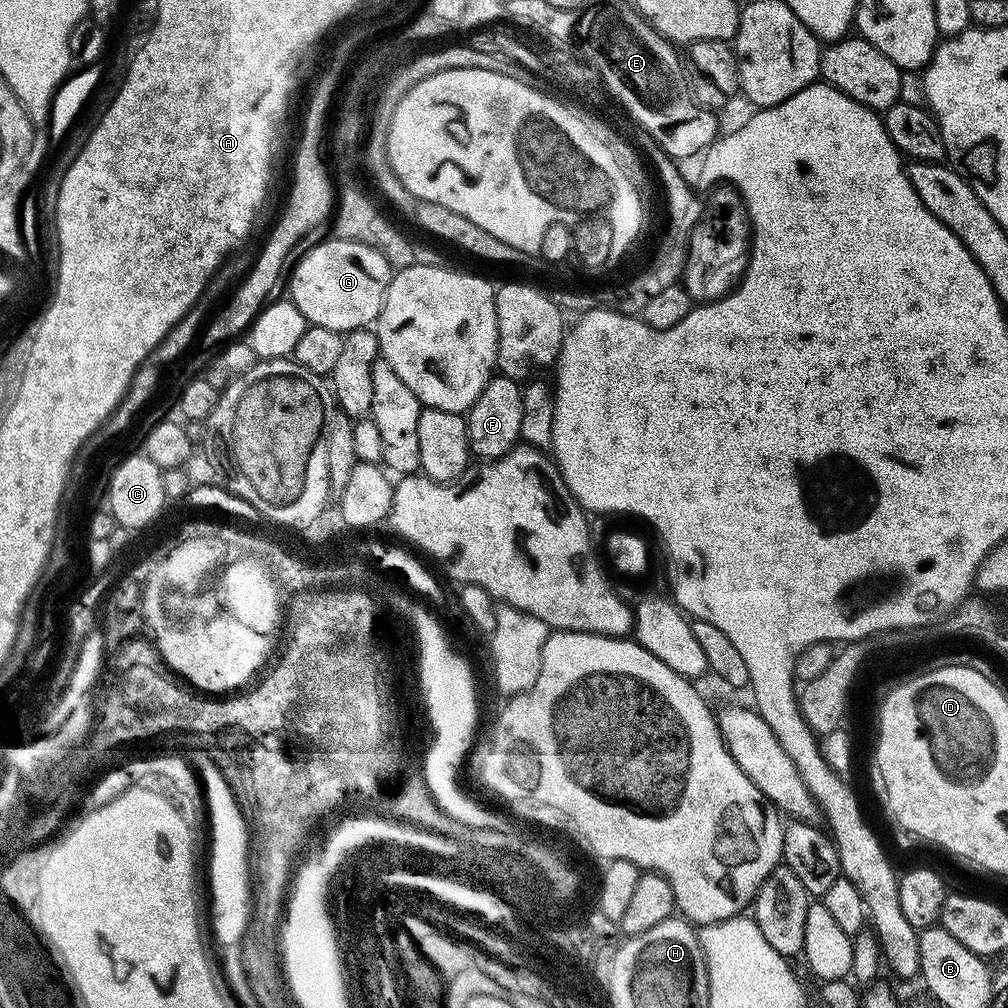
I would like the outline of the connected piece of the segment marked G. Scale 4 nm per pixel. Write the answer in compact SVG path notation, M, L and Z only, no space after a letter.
M339 238L316 244L296 264L287 295L311 326L326 326L341 334L367 328L382 310L390 279L388 259L358 240Z

